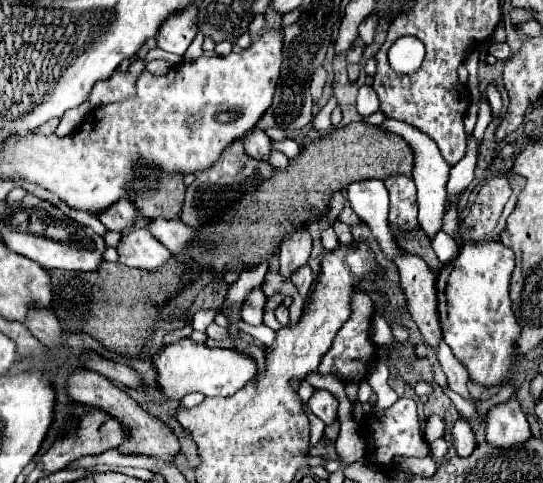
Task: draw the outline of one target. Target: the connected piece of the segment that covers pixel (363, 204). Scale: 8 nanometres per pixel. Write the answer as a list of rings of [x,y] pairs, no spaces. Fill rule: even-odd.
[[[363,180],[347,186],[347,200],[359,218],[365,220],[371,234],[379,242],[387,262],[395,262],[403,254],[403,248],[395,242],[387,216],[389,216],[389,192],[383,180]]]

